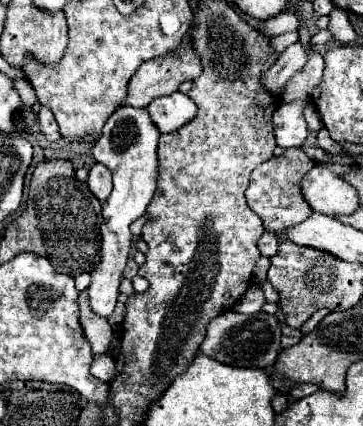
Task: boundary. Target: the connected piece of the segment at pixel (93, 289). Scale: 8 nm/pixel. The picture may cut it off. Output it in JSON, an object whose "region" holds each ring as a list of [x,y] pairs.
{"region":[[[117,108],[107,124],[103,126],[101,136],[95,140],[91,154],[97,162],[105,164],[113,174],[113,190],[103,202],[103,226],[101,226],[101,262],[91,272],[91,286],[89,286],[89,298],[91,298],[91,310],[99,316],[107,316],[113,312],[119,284],[123,280],[123,270],[127,266],[127,260],[131,256],[133,248],[133,234],[129,230],[131,222],[141,218],[147,210],[147,204],[151,202],[155,188],[157,188],[157,176],[159,176],[159,160],[157,160],[157,140],[159,130],[151,126],[151,118],[147,118],[145,108]]]}

